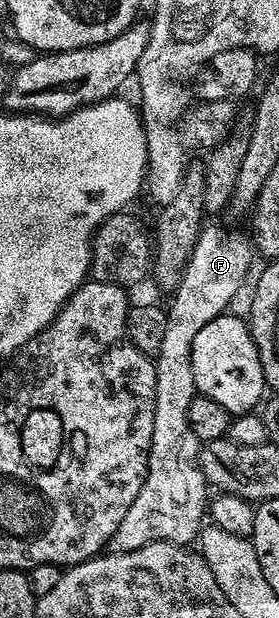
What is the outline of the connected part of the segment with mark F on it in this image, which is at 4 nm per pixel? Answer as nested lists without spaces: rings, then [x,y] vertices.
[[[204,226],[179,287],[170,296],[171,304],[166,304],[165,337],[161,349],[153,357],[157,385],[147,479],[133,505],[129,505],[129,513],[125,513],[121,525],[117,525],[117,533],[113,533],[109,544],[112,552],[141,549],[146,543],[191,545],[204,526],[205,512],[209,507],[209,484],[199,468],[201,444],[189,425],[189,405],[197,393],[191,354],[197,333],[230,308],[227,306],[231,298],[242,289],[247,279],[253,247],[248,236],[244,232],[243,235],[239,231],[230,235],[223,227]]]

